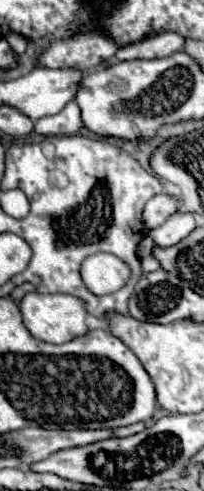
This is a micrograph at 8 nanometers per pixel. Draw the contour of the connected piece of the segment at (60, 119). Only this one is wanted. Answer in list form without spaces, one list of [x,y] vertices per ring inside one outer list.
[[[71,100],[67,106],[53,116],[43,116],[35,120],[35,132],[43,136],[63,136],[63,134],[75,134],[83,128],[79,106]]]

